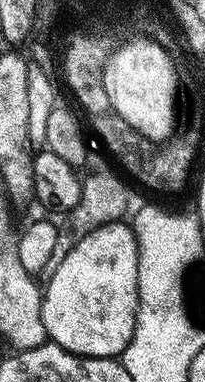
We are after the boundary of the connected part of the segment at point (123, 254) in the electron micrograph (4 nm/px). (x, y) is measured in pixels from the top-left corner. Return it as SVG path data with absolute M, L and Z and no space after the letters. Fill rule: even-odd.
M120 221L88 232L75 242L74 247L68 252L68 256L64 256L64 264L60 264L60 268L52 271L49 277L50 283L44 286L42 296L42 323L46 329L47 339L55 346L62 346L70 354L80 354L84 358L117 359L125 350L126 345L130 343L130 339L133 338L134 325L138 322L138 241L133 229L125 221Z

